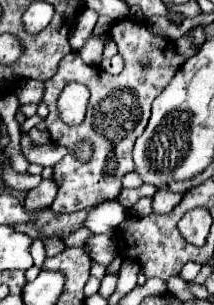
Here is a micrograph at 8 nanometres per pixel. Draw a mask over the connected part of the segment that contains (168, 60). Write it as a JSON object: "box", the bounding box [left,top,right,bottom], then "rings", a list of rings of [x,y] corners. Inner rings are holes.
{"box":[42,18,184,214],"rings":[[[136,18],[116,20],[110,28],[110,34],[118,46],[118,52],[124,56],[124,62],[126,62],[124,70],[118,76],[114,76],[114,80],[112,80],[112,74],[104,72],[102,68],[84,64],[78,54],[70,52],[68,56],[62,58],[58,72],[46,82],[42,100],[50,108],[50,114],[46,116],[48,132],[56,144],[62,144],[68,148],[68,154],[54,166],[54,180],[60,182],[58,194],[50,206],[54,212],[64,214],[64,212],[84,210],[102,200],[112,200],[120,194],[122,190],[120,178],[126,172],[134,170],[132,146],[148,124],[152,100],[168,86],[168,82],[184,64],[184,58],[176,54],[176,50],[172,48],[172,42],[150,34],[142,20],[136,20]],[[70,82],[80,82],[90,90],[86,118],[78,126],[64,124],[58,114],[58,96],[64,90],[64,86]],[[112,82],[114,82],[114,92],[118,96],[128,96],[128,98],[112,98]],[[82,142],[90,142],[92,146],[92,156],[88,162],[82,162],[76,158],[76,148]]]}

